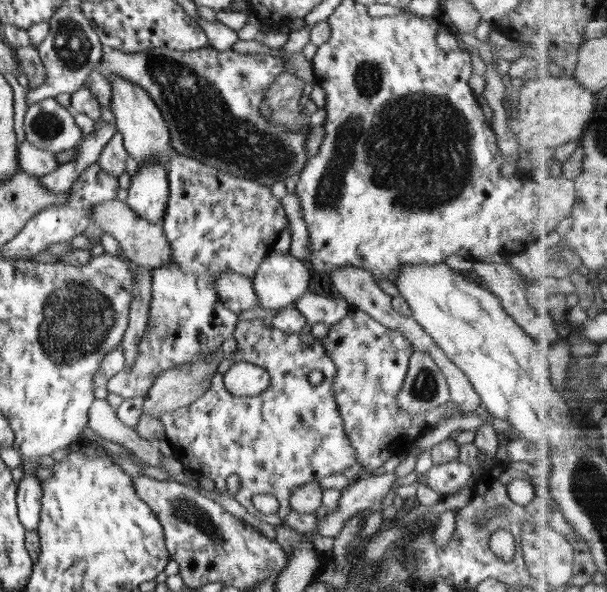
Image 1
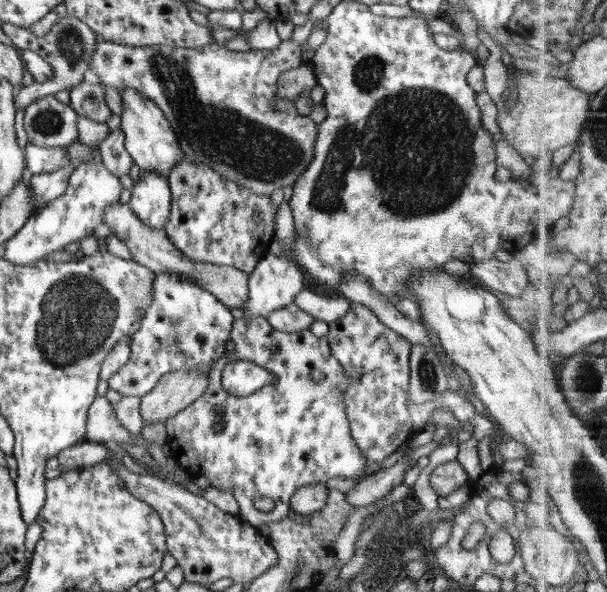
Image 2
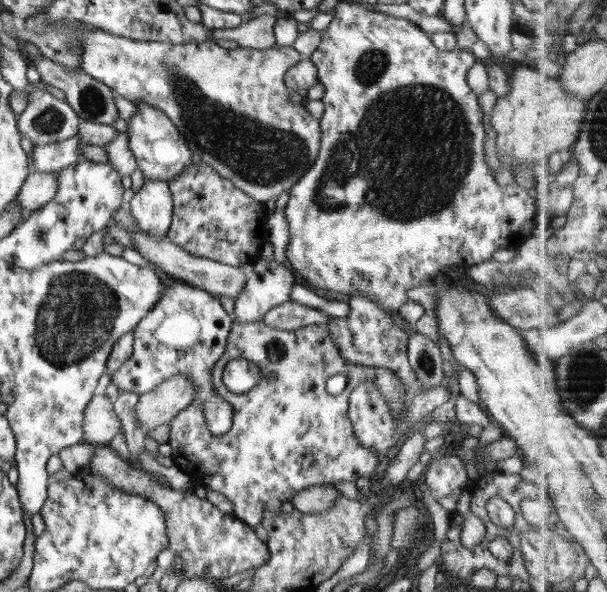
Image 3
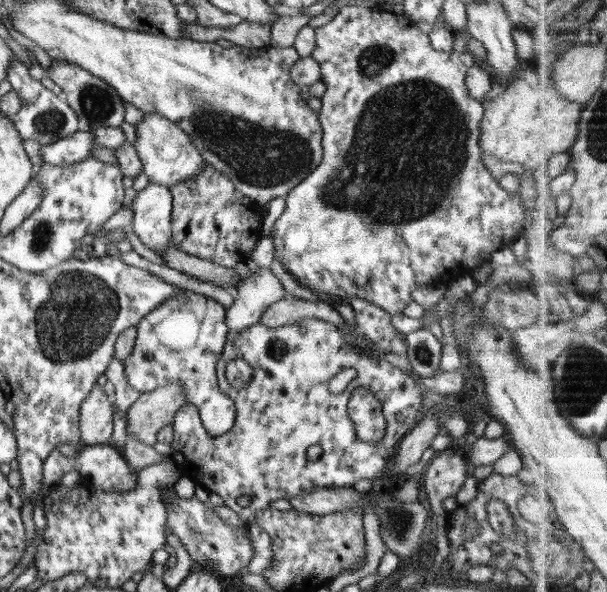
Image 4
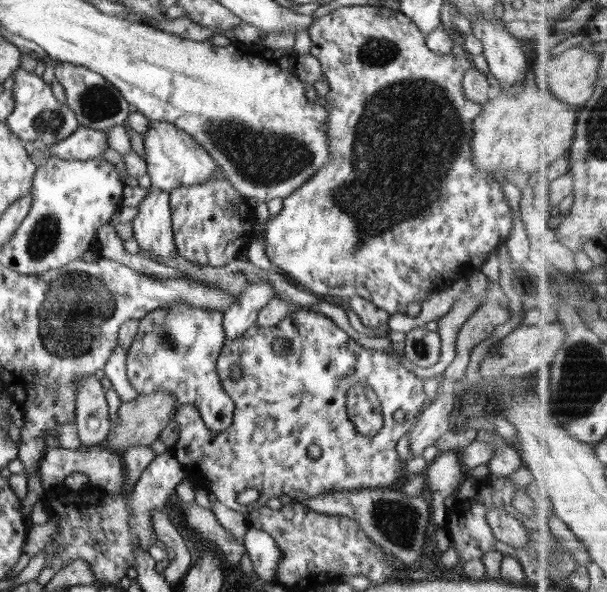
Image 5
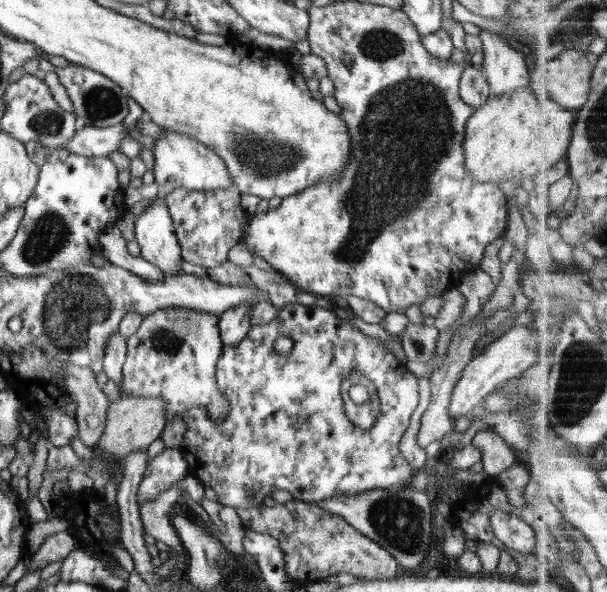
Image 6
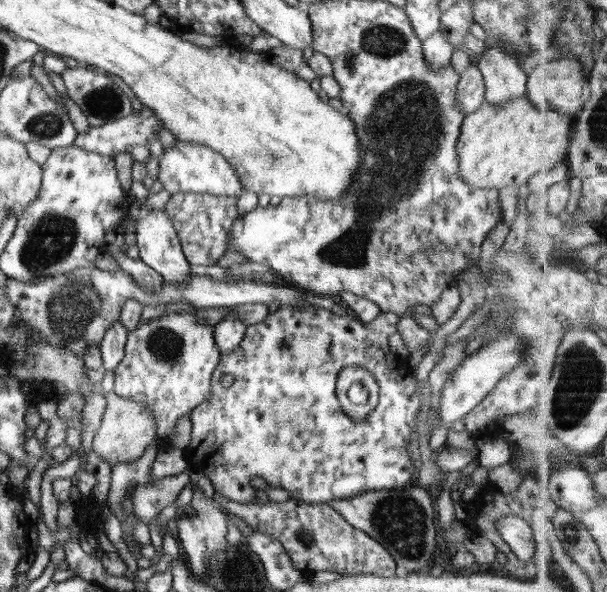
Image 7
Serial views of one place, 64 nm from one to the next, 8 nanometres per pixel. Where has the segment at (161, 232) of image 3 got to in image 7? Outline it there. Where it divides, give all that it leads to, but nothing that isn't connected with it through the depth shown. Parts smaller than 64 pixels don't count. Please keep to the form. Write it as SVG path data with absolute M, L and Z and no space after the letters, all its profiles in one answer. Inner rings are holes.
M166 210L145 212L140 221L136 221L135 227L136 246L140 251L140 261L159 272L163 281L170 284L180 284L191 277L190 262L184 257L180 240Z

